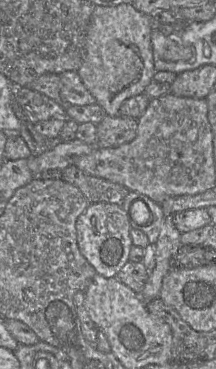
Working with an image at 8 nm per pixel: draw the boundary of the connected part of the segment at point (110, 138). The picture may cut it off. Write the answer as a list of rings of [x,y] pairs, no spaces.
[[[106,115],[97,124],[98,148],[118,147],[131,142],[137,135],[138,120],[125,116]]]

